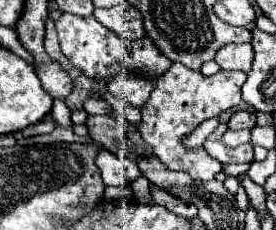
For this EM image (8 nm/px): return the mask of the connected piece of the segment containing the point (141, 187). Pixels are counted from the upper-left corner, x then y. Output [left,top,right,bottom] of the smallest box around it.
[131,176,155,205]

